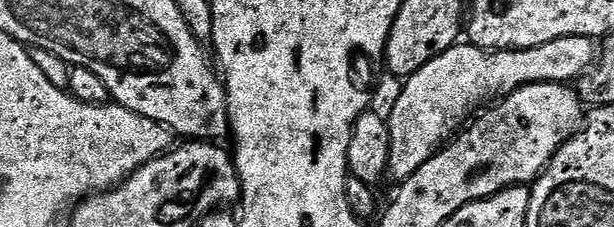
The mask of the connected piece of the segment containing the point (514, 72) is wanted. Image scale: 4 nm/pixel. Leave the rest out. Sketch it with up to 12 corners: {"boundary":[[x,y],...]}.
{"boundary":[[597,42],[455,44],[405,80],[389,176],[411,176],[468,115],[526,84],[573,82]]}

